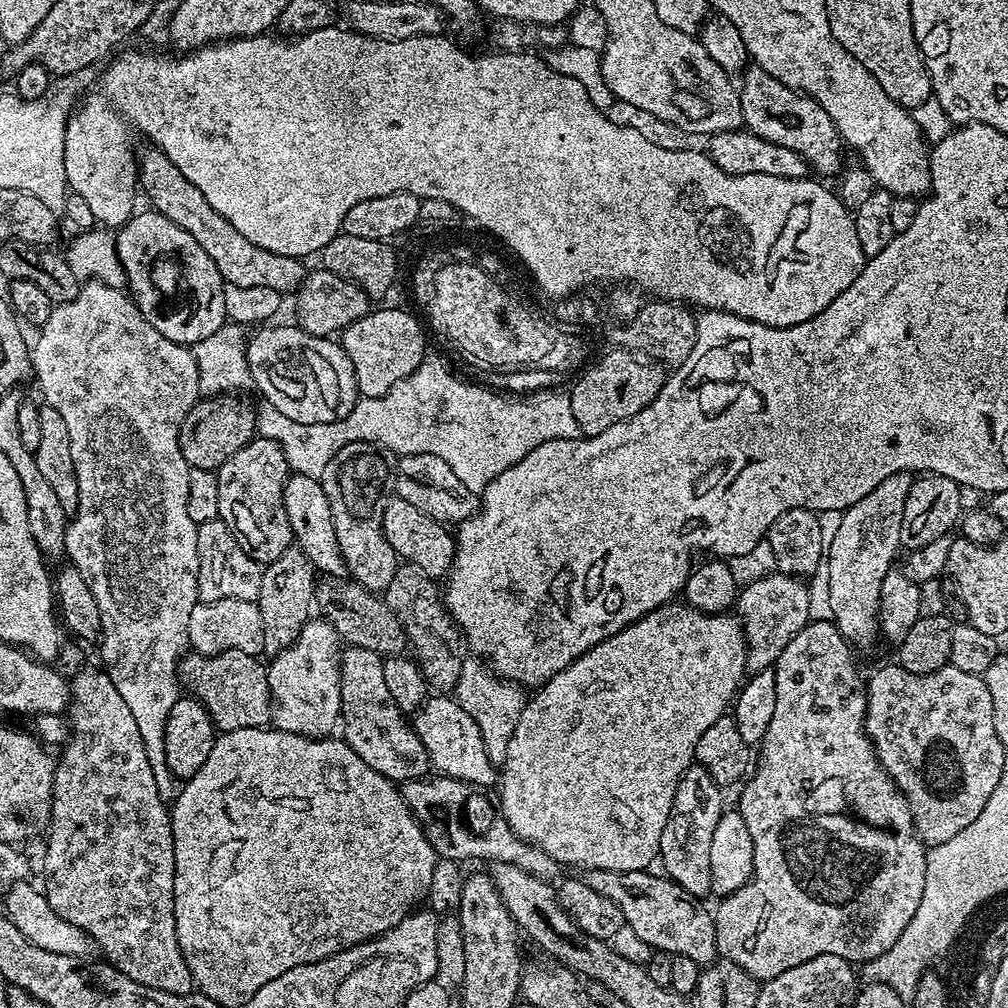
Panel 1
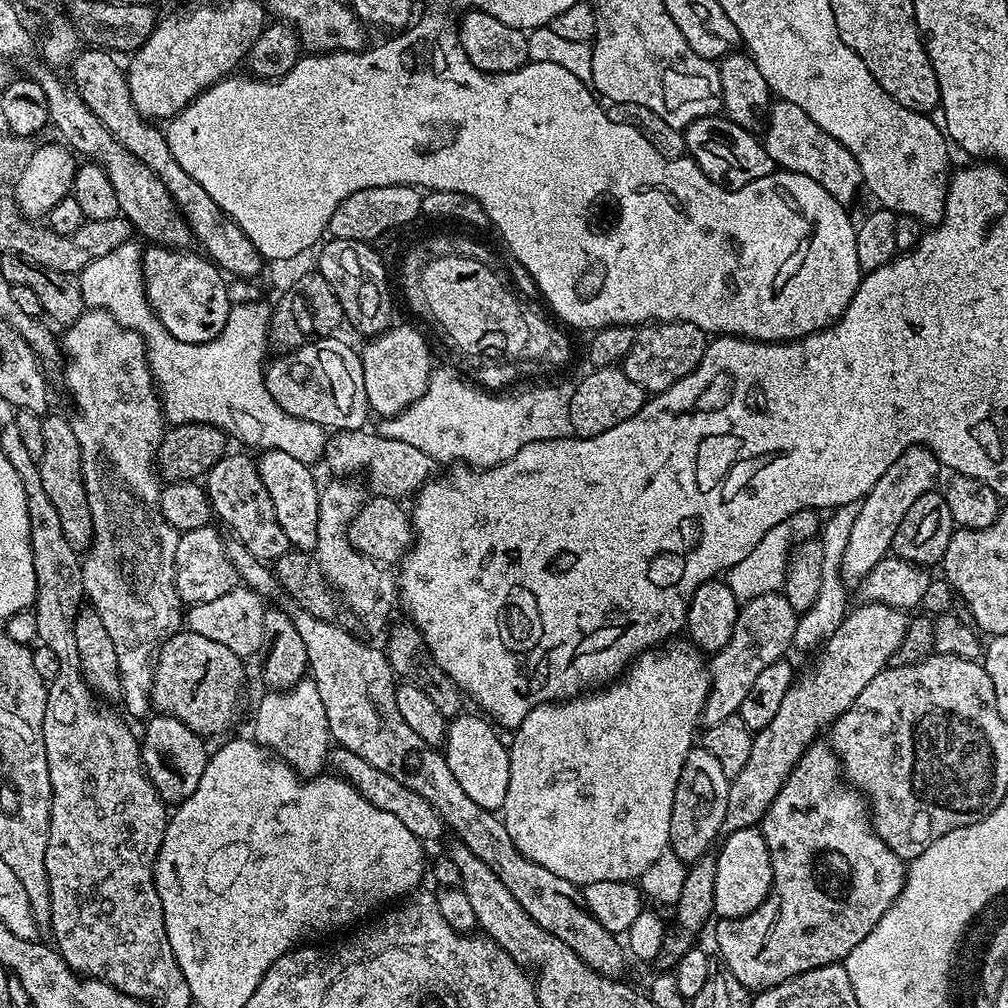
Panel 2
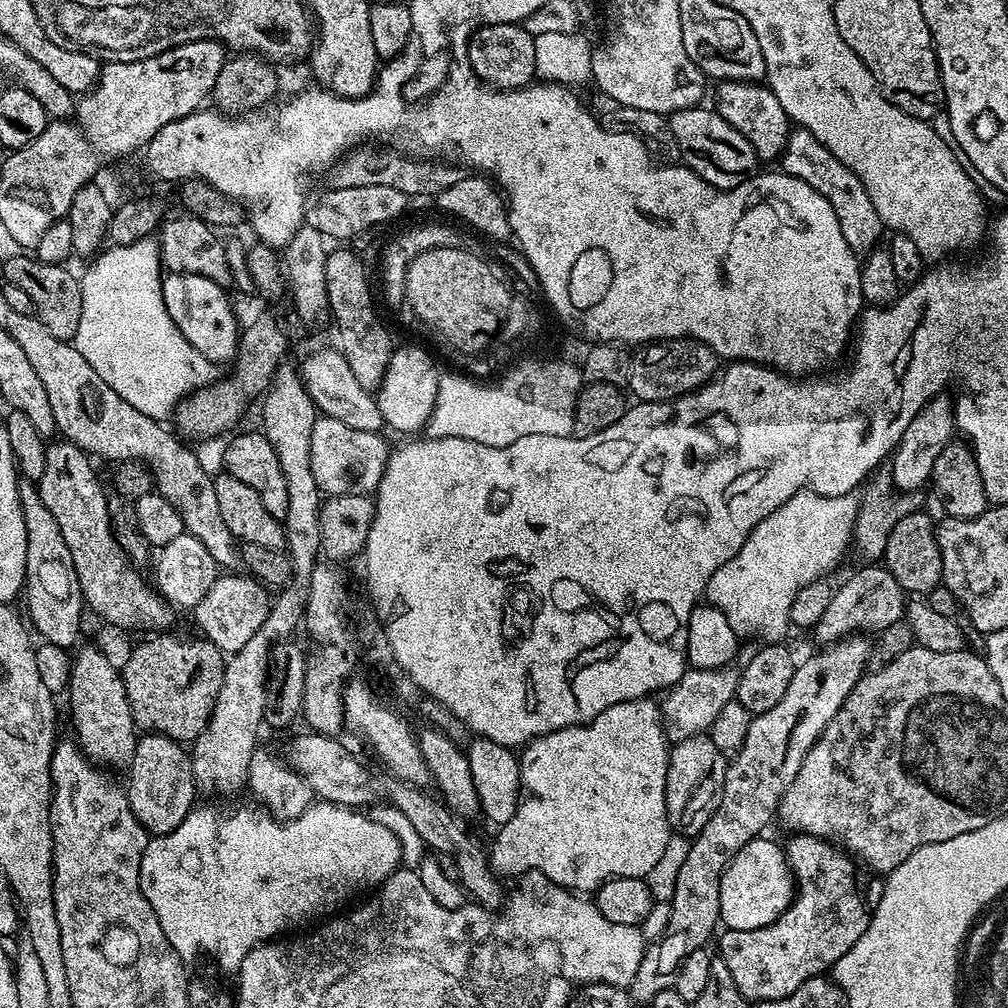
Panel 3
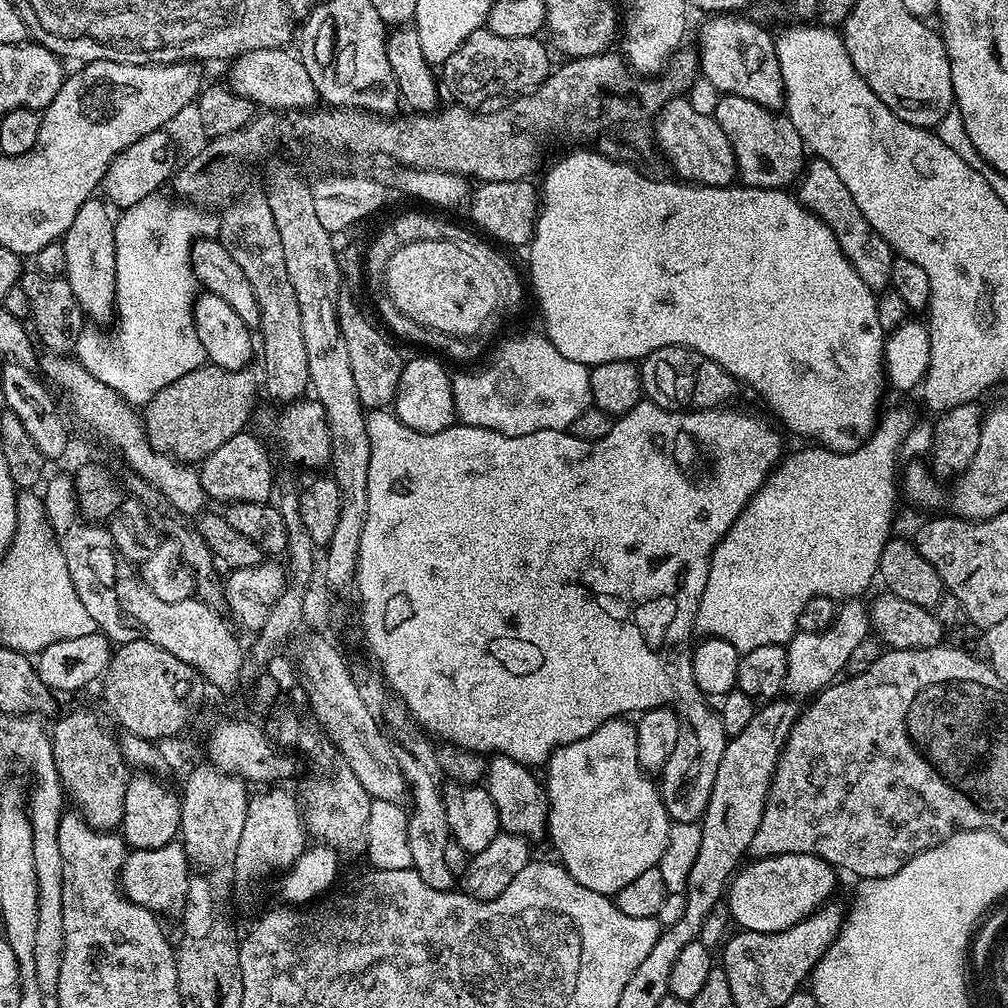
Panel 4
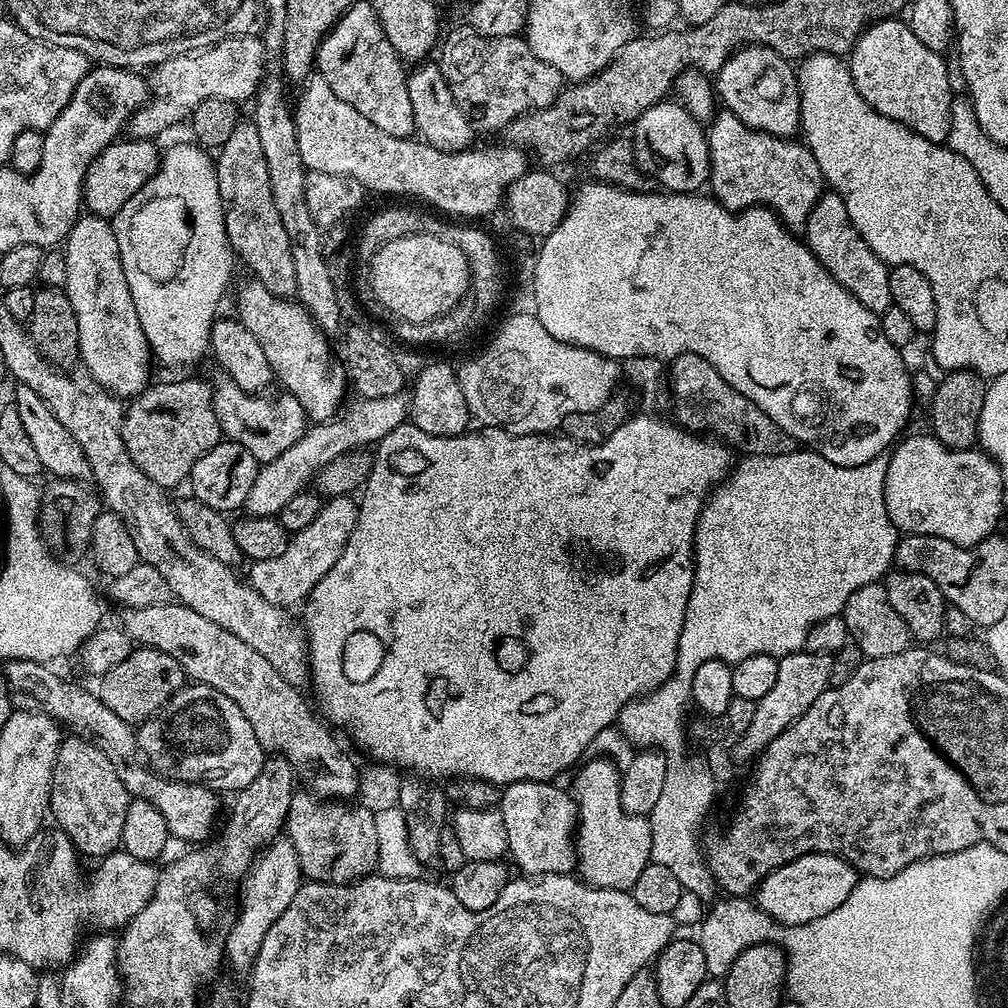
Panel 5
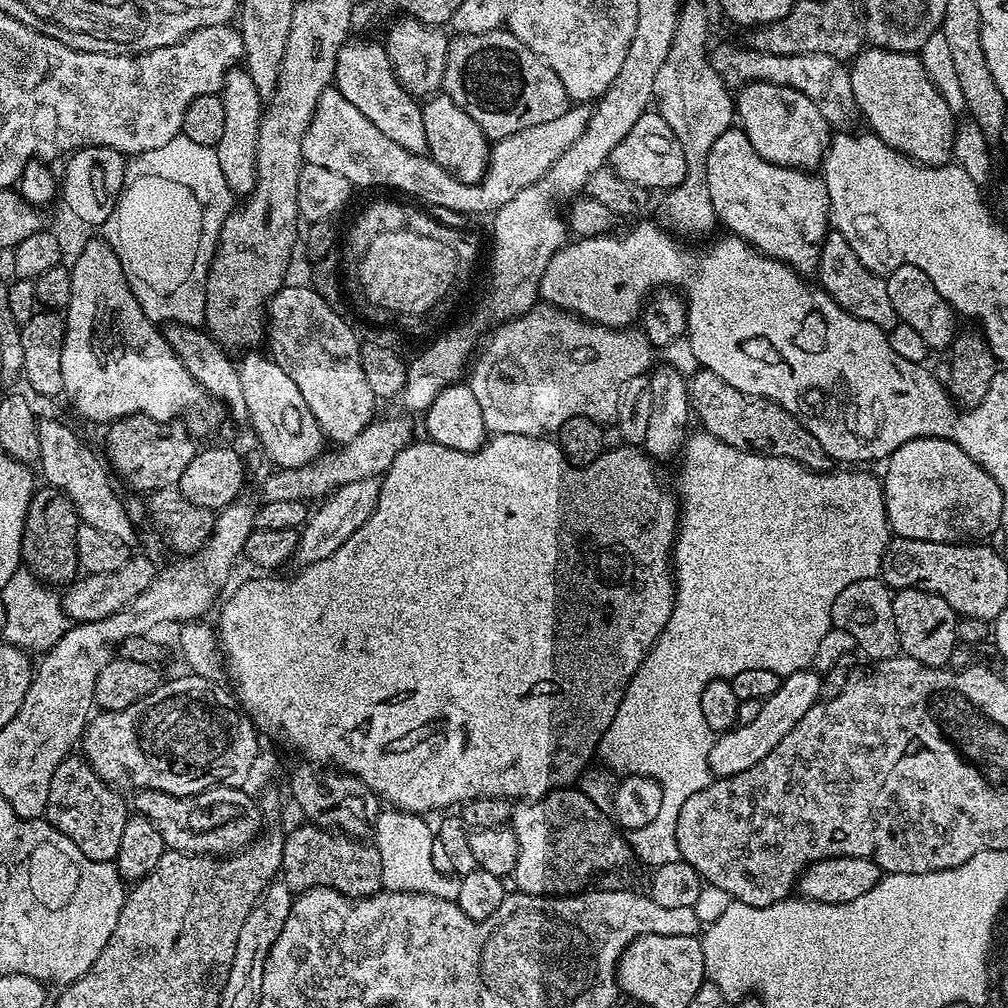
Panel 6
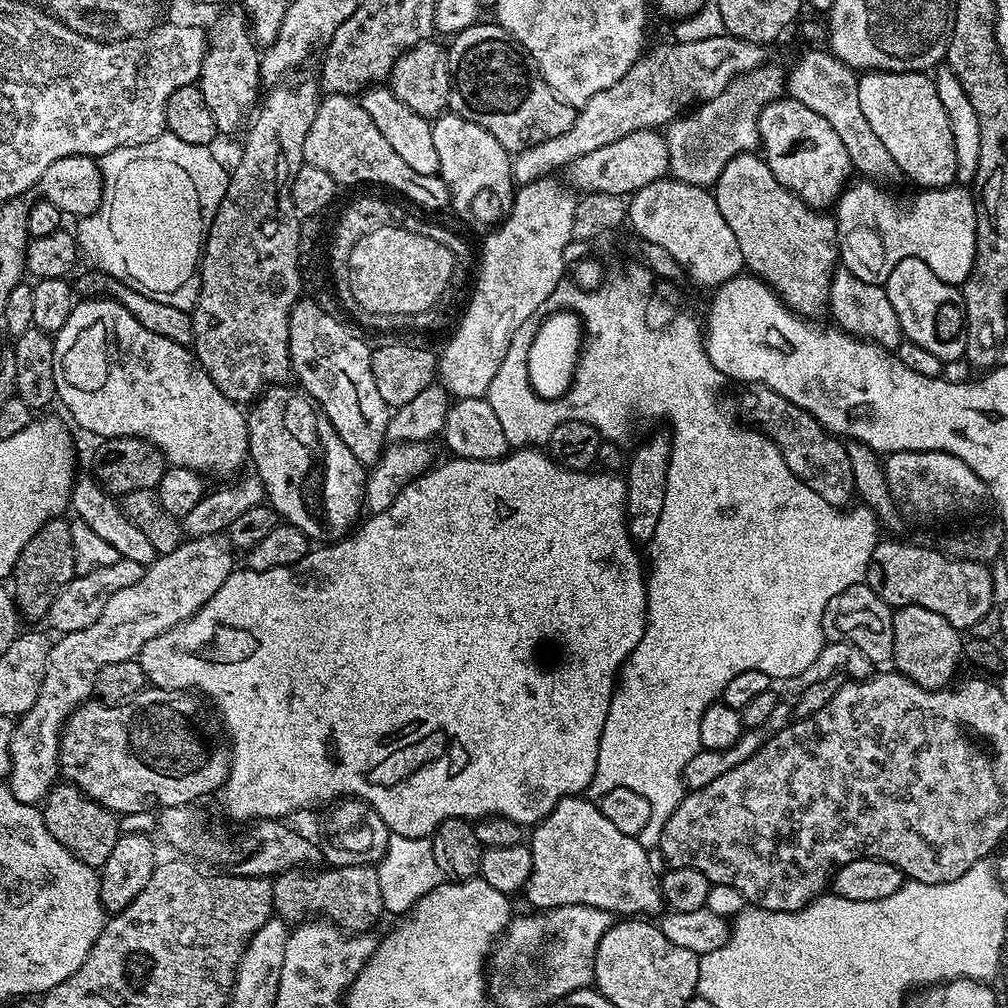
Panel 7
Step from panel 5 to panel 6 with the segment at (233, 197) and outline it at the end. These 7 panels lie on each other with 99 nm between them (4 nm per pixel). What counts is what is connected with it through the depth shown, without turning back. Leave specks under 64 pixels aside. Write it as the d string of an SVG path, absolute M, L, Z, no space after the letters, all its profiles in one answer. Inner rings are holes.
M237 66L227 72L224 87L221 89L224 120L222 137L214 146L219 169L226 178L227 186L235 195L246 196L256 188L258 175L258 134L263 116L264 98L258 94L254 80L250 78L247 69Z

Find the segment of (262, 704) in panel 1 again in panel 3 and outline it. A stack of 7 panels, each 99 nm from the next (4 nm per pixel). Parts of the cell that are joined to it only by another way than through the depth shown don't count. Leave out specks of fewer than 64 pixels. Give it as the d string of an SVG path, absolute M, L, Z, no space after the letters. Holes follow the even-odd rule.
M156 634L153 640L142 641L122 664L126 698L137 729L191 742L206 730L206 722L210 722L210 714L218 702L218 690L222 690L226 656L209 640L183 640L168 635L172 634Z

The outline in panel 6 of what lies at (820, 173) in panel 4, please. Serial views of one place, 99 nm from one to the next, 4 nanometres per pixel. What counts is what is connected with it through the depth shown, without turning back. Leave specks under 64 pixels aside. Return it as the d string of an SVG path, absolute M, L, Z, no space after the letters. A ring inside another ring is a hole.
M829 231L828 237L820 248L819 276L819 287L823 288L825 292L829 292L834 298L834 302L838 302L838 306L842 306L842 310L854 314L854 318L869 320L885 330L895 327L898 323L894 302L890 302L887 279L881 273L872 272L866 266L862 266L858 254L854 254L854 250L850 250L850 242L846 242L846 238L842 238L840 232Z

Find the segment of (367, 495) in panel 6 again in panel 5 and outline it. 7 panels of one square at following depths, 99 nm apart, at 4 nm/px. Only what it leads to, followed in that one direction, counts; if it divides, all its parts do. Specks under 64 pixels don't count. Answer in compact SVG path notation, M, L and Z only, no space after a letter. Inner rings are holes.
M351 495L325 499L318 510L318 518L314 518L306 530L291 533L286 550L282 550L278 558L257 560L251 565L250 587L266 598L266 602L280 608L291 609L292 604L307 601L316 583L326 575L330 566L334 566L334 562L338 562L338 558L342 558L342 550L358 522L360 509L357 501L352 499Z

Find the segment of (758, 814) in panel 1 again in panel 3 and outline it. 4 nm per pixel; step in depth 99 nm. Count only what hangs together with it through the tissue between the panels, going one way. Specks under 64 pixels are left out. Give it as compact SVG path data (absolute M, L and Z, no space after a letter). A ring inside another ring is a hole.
M792 834L787 839L788 865L792 868L792 875L797 879L796 894L792 897L792 905L777 920L770 922L770 926L762 926L758 930L724 930L718 936L718 941L720 940L718 955L726 962L726 966L730 966L730 975L734 977L734 982L738 985L738 990L743 994L745 1001L748 1002L786 998L790 994L794 994L794 990L798 990L798 986L802 986L802 982L806 982L815 976L825 975L829 970L835 968L838 958L842 958L842 954L846 954L846 950L850 950L850 946L854 946L854 942L858 942L858 938L862 938L862 934L866 934L866 930L870 926L872 916L876 912L876 907L880 901L882 891L881 881L869 869L857 863L843 848L833 844L831 840L823 840L817 836Z

